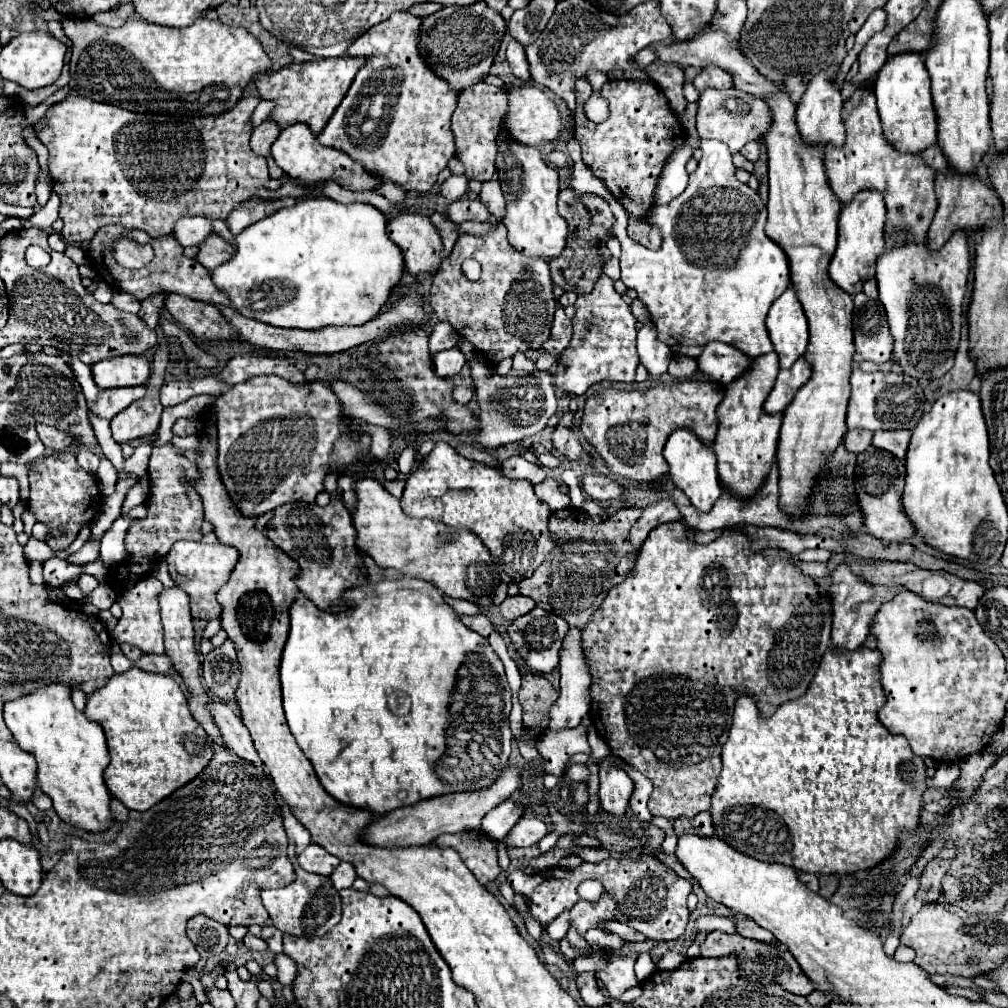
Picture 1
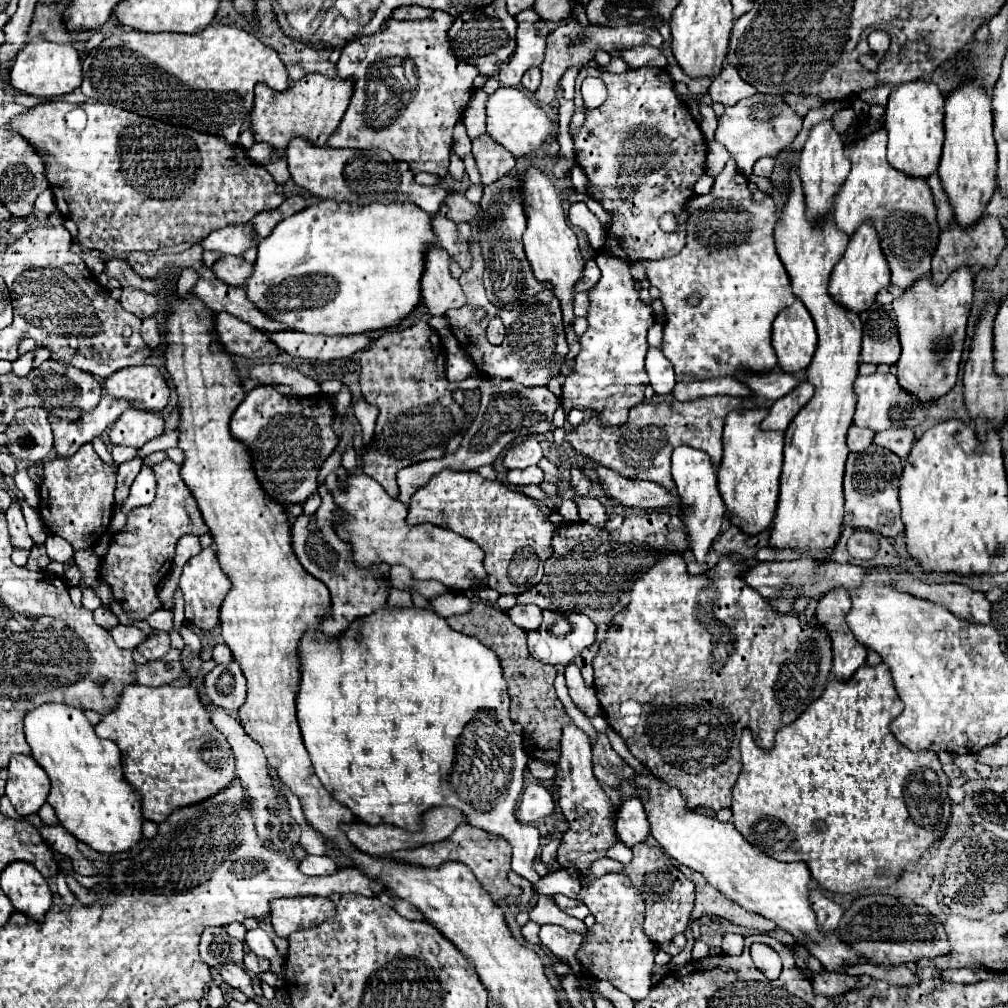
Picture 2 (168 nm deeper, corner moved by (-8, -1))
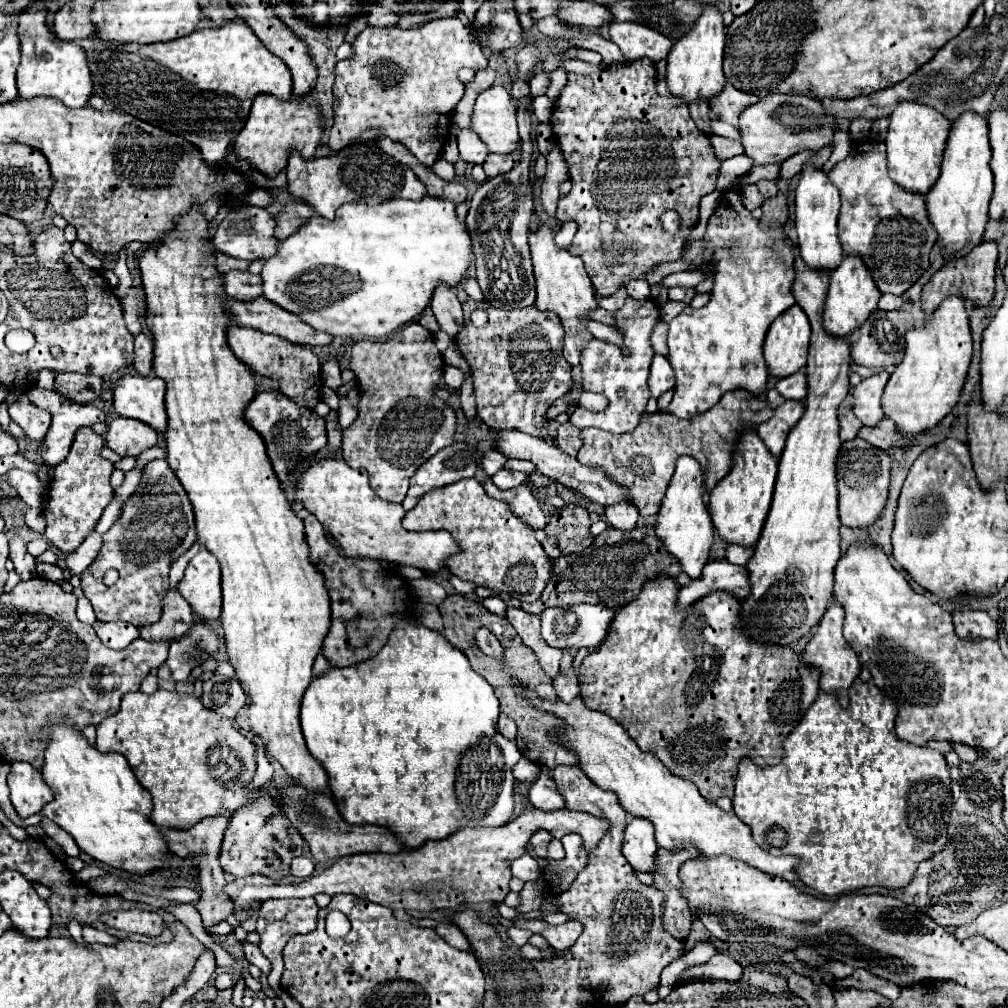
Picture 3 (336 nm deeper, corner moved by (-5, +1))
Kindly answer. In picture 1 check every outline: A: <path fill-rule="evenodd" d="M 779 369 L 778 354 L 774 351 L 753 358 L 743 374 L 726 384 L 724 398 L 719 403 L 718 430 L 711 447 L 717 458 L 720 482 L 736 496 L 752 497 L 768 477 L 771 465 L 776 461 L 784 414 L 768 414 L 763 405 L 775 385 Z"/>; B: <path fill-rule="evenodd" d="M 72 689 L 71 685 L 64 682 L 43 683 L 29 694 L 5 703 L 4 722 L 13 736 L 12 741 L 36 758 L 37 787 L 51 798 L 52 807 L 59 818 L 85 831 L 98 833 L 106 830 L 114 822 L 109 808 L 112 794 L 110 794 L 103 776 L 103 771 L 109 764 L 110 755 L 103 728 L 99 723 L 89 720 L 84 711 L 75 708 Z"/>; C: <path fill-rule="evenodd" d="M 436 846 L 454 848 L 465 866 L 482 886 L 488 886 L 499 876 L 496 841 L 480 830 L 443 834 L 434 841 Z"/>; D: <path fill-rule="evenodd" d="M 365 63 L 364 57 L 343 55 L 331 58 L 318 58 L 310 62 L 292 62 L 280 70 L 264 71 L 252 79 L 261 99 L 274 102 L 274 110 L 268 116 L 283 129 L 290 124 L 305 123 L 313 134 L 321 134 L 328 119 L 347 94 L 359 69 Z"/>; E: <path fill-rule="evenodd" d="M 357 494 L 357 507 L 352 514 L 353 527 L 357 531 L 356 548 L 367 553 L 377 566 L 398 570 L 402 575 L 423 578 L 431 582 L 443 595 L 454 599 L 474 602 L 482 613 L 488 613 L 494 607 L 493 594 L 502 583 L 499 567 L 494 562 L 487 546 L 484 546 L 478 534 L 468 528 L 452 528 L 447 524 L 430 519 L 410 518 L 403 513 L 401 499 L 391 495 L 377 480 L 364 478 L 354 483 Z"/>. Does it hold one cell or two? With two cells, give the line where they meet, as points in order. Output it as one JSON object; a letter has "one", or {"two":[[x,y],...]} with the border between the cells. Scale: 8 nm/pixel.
{"A":"one","B":"one","C":"one","D":"one","E":"one"}

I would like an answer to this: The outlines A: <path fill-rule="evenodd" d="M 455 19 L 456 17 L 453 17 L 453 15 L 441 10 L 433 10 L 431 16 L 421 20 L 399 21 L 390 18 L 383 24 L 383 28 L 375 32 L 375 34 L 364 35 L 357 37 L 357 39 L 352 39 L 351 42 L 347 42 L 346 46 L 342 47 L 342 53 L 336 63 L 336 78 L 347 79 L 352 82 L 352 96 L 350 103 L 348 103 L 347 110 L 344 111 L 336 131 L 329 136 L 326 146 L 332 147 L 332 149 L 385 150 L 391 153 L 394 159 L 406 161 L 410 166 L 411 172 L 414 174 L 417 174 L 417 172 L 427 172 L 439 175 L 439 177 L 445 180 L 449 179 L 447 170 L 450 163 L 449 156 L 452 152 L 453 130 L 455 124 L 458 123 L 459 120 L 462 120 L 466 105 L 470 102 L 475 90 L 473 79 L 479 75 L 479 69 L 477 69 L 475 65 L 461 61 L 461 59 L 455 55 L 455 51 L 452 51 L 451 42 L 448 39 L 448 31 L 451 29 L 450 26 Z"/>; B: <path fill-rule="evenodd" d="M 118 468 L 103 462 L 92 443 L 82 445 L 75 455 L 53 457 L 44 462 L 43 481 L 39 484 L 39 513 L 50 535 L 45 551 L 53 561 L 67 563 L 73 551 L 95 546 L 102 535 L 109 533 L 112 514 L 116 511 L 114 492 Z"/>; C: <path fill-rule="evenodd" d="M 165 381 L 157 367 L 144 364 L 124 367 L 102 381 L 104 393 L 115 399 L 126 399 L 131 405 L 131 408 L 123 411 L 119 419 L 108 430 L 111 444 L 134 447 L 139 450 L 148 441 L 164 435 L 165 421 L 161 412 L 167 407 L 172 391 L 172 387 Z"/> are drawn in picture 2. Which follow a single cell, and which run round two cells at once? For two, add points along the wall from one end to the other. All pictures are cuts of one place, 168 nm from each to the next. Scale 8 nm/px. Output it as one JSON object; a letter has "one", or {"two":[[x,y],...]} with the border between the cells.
{"A":"one","B":{"two":[[50,534],[62,537],[73,550]]},"C":{"two":[[131,408],[146,410],[160,412]]}}

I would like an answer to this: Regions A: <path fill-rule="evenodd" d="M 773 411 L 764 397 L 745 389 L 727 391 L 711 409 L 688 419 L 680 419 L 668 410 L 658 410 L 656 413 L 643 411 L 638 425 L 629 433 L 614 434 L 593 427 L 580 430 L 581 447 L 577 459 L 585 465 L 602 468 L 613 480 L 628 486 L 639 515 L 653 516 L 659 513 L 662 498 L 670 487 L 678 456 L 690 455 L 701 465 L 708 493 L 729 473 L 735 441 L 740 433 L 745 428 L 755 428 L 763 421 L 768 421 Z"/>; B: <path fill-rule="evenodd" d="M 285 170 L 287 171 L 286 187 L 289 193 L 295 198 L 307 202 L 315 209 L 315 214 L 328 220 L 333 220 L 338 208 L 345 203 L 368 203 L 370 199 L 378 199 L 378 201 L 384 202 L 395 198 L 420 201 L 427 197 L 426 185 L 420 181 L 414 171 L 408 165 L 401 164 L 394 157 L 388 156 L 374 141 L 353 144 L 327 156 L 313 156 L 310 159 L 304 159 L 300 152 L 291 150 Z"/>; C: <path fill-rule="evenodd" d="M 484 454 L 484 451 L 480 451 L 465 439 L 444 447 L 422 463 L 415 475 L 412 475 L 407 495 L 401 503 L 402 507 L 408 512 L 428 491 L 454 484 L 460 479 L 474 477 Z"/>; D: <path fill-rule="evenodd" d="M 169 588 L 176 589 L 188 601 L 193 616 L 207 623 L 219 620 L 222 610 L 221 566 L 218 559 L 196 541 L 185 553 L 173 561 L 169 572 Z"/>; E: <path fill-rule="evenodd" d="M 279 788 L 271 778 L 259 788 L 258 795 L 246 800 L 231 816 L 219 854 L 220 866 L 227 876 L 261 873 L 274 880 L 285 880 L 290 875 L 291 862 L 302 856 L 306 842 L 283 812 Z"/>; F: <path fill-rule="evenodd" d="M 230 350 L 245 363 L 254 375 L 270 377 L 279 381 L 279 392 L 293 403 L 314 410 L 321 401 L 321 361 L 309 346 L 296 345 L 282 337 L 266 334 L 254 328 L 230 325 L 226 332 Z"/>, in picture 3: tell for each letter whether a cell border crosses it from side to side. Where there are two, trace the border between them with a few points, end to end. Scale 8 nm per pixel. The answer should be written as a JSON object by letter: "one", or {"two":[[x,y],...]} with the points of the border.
{"A":"one","B":"one","C":"one","D":{"two":[[202,548],[187,563],[181,579],[177,583],[177,589]]},"E":"one","F":"one"}

